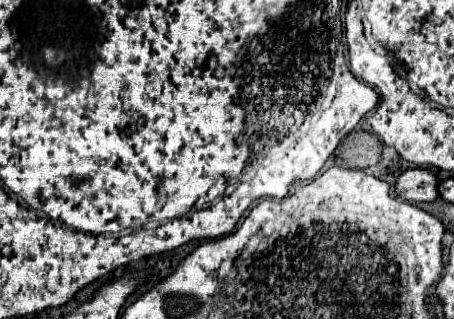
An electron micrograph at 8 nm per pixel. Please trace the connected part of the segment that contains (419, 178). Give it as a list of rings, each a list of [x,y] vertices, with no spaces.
[[[422,168],[406,170],[398,176],[394,194],[408,202],[432,202],[438,198],[438,178]]]

